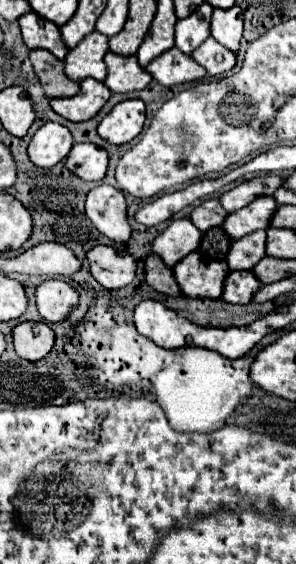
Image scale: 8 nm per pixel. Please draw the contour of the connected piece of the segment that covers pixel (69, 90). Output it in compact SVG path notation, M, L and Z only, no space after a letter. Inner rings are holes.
M30 50L30 62L48 98L66 98L78 92L80 84L64 74L64 64L48 50Z

